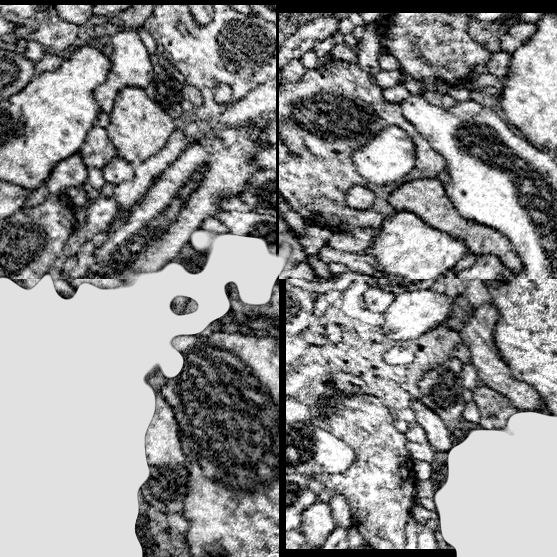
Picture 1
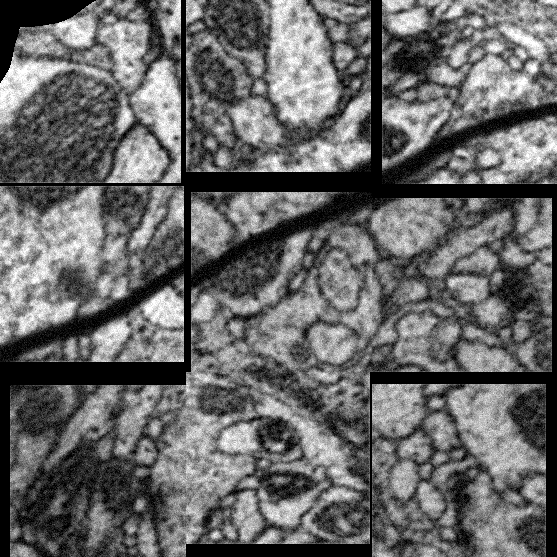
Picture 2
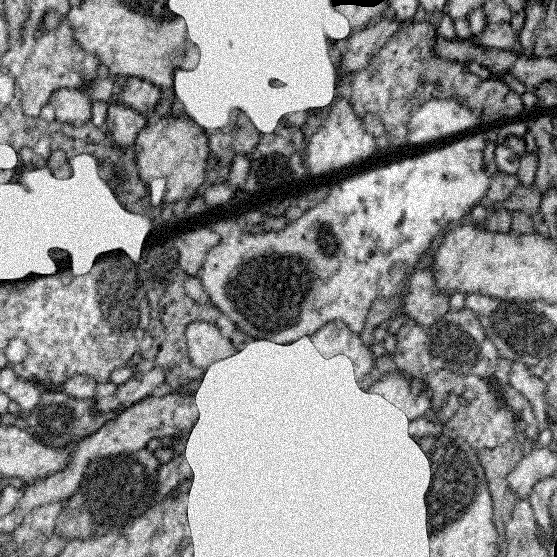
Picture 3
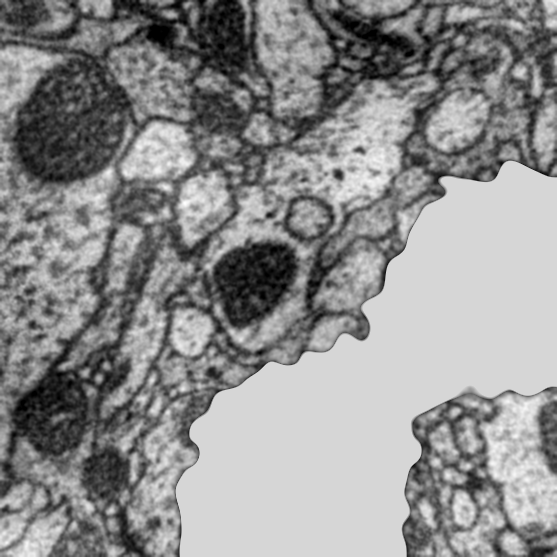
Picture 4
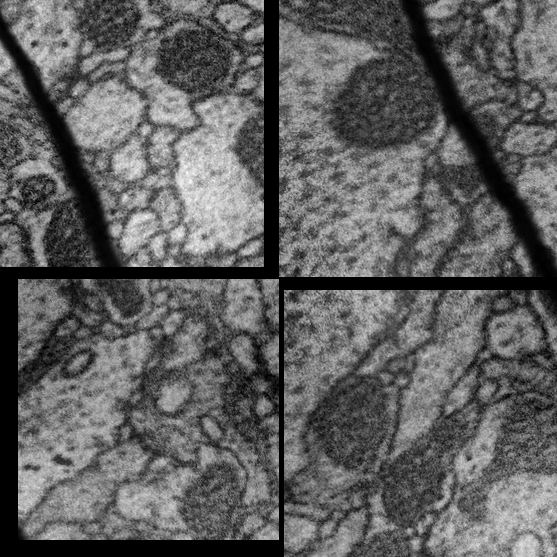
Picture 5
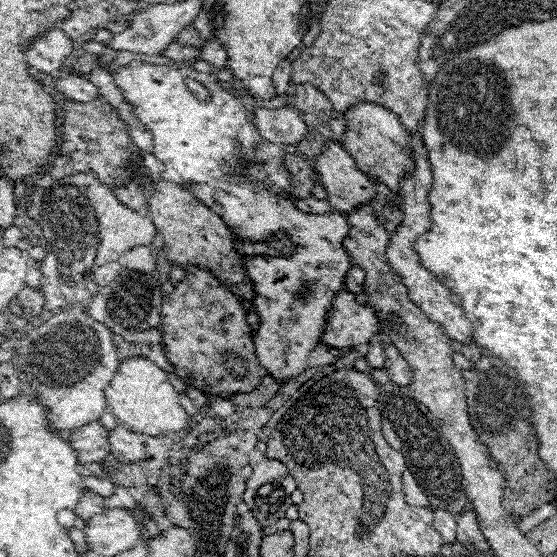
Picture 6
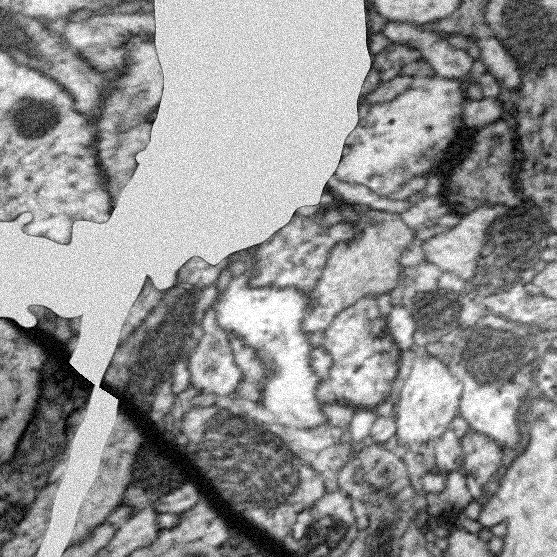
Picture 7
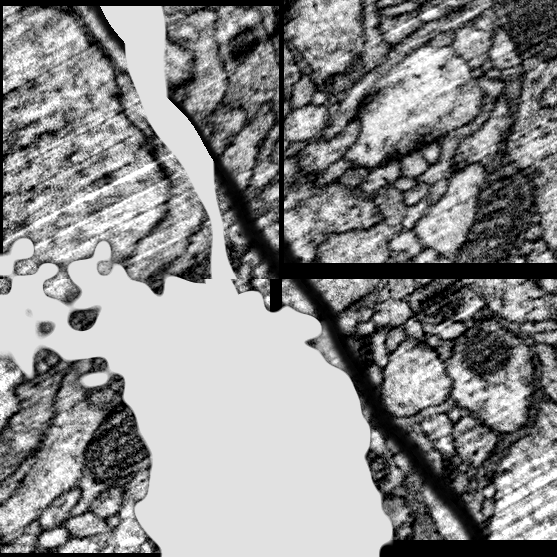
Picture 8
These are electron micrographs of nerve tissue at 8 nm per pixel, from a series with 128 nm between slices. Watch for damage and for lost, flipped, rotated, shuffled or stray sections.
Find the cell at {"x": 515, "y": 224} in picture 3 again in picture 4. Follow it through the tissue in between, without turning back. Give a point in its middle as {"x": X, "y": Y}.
{"x": 346, "y": 62}

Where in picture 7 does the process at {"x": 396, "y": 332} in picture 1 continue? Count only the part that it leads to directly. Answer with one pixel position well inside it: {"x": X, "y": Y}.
{"x": 210, "y": 365}

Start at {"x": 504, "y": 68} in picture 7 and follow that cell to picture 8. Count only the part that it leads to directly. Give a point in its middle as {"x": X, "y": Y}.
{"x": 503, "y": 53}

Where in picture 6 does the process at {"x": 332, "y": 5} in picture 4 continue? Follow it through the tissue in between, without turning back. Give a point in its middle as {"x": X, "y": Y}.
{"x": 156, "y": 26}

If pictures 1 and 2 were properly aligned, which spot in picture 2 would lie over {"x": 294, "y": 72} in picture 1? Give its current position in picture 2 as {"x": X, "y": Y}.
{"x": 538, "y": 72}

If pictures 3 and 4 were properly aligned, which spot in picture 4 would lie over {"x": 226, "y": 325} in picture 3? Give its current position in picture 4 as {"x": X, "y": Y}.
{"x": 210, "y": 317}

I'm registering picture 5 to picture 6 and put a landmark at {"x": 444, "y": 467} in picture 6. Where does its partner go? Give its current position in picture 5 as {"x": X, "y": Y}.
{"x": 411, "y": 475}

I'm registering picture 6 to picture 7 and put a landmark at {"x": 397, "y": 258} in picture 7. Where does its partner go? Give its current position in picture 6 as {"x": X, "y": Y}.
{"x": 169, "y": 240}

